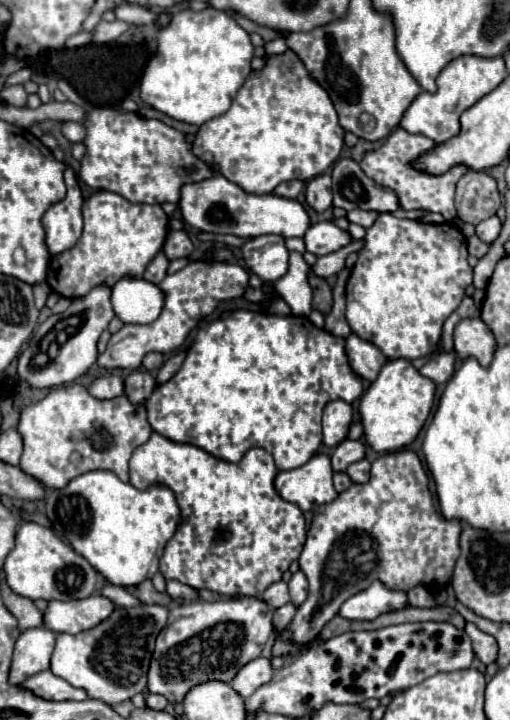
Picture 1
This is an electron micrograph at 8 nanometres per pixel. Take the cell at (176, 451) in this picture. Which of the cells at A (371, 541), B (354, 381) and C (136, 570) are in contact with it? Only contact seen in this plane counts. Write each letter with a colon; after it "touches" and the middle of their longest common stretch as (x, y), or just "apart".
A: touches (304, 543)
B: touches (219, 457)
C: touches (176, 503)

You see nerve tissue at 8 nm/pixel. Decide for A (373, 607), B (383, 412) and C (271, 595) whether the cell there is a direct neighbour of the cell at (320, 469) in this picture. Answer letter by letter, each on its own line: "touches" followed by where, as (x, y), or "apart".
A: apart
B: apart
C: apart

